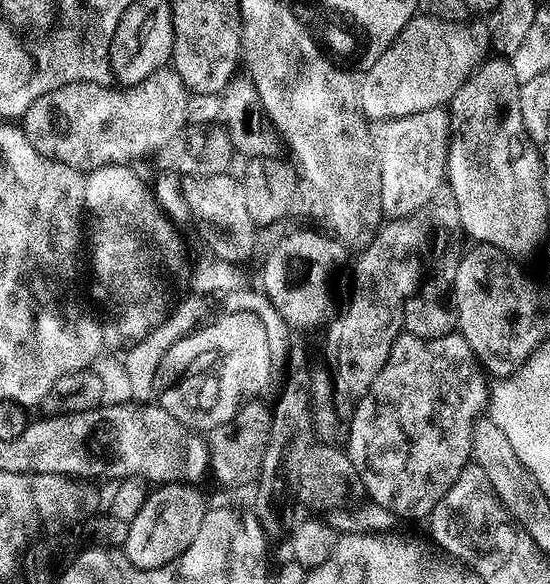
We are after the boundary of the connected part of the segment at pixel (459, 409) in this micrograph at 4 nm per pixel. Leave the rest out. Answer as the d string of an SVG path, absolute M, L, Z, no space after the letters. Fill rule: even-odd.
M407 331L398 335L384 370L376 374L376 382L350 413L350 437L344 443L344 451L356 466L366 496L373 503L403 521L425 521L429 517L436 502L452 490L456 478L471 463L478 415L487 411L491 397L491 385L486 380L487 373L475 358L472 346L457 331L444 338L416 338L416 334Z

